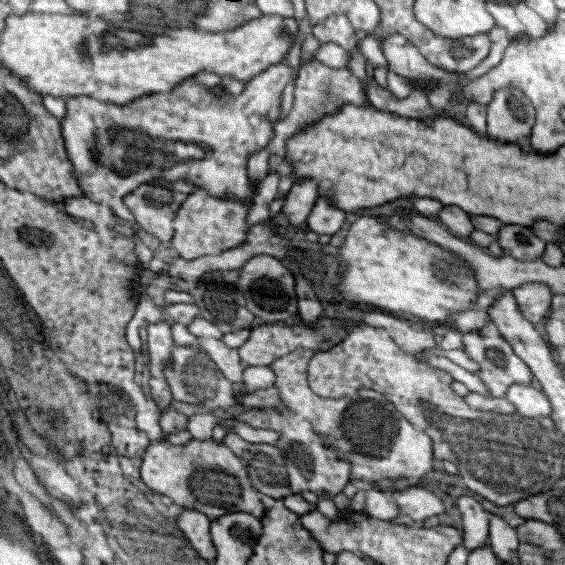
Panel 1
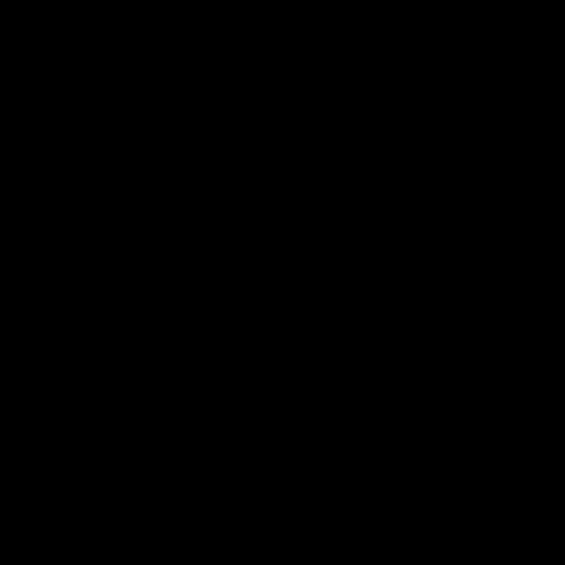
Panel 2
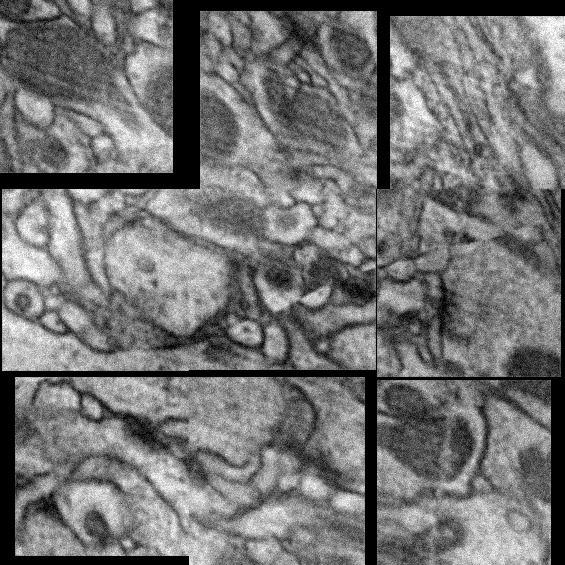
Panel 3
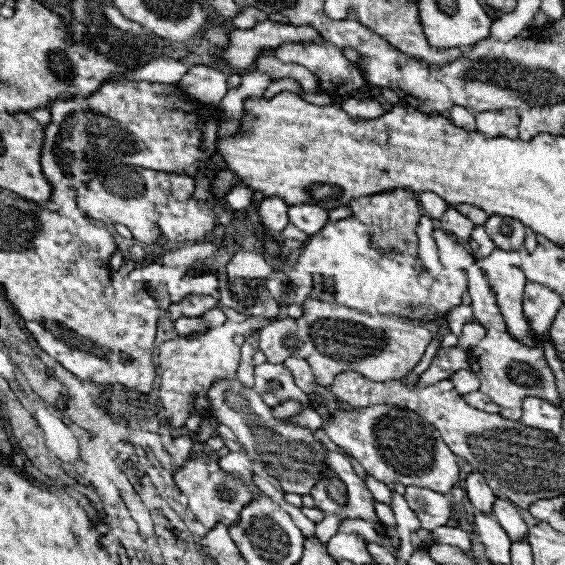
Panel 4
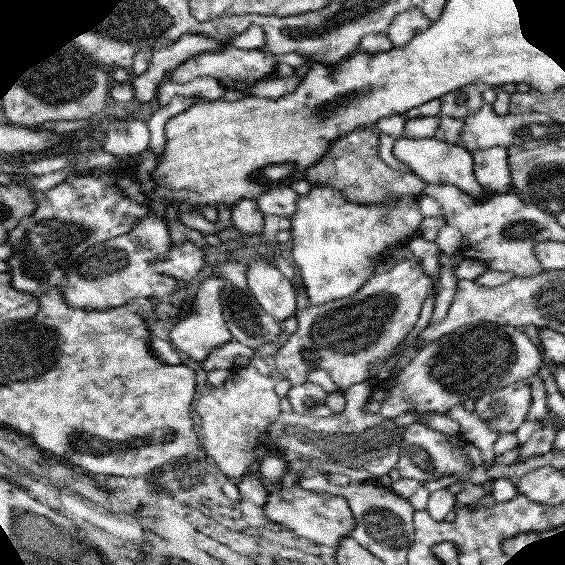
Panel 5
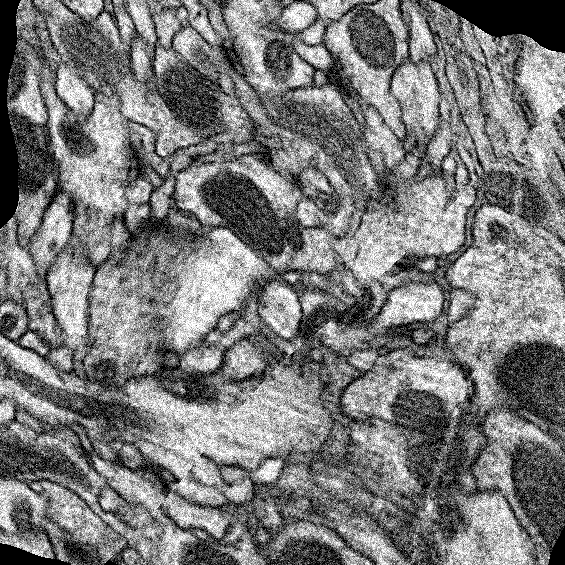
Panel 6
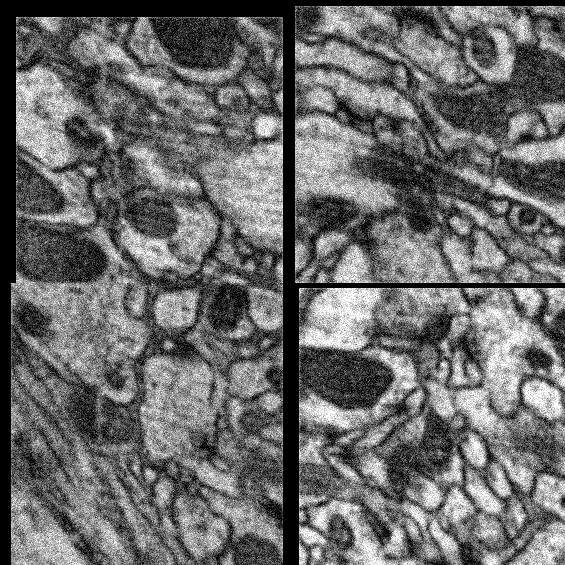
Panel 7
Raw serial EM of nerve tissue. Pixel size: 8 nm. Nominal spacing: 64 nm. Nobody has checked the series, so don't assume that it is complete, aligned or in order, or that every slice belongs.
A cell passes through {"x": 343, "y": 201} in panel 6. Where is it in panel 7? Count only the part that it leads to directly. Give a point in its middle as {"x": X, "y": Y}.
{"x": 244, "y": 417}

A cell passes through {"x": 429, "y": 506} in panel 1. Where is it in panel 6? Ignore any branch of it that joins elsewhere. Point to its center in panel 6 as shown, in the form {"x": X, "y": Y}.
{"x": 191, "y": 45}

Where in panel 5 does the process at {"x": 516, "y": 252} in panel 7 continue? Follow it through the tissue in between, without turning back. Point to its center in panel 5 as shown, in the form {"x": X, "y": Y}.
{"x": 453, "y": 128}

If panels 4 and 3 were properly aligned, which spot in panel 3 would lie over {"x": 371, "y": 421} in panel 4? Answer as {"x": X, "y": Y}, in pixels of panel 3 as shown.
{"x": 230, "y": 148}

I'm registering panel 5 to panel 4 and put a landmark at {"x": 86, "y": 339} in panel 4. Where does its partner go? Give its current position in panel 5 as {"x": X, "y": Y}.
{"x": 125, "y": 437}

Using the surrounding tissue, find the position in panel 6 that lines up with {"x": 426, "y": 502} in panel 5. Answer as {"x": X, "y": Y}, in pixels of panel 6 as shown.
{"x": 306, "y": 28}

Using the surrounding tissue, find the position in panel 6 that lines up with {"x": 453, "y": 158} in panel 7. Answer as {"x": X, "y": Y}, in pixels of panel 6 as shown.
{"x": 59, "y": 421}

